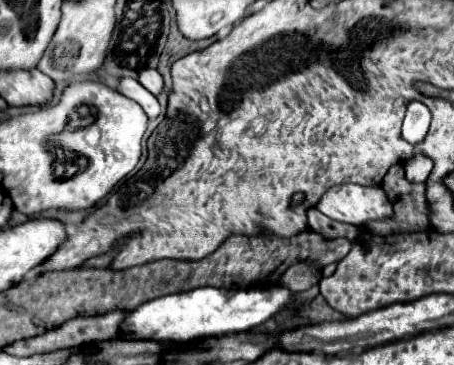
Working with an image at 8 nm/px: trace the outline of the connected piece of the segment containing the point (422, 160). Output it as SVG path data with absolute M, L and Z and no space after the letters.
M423 155L413 157L413 159L409 159L409 161L405 163L405 175L407 175L407 179L417 181L417 183L423 183L423 181L429 177L431 169L433 169L431 159L427 159L427 157L423 157Z

